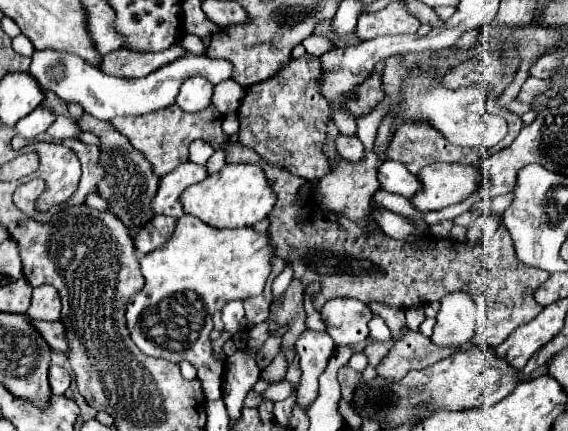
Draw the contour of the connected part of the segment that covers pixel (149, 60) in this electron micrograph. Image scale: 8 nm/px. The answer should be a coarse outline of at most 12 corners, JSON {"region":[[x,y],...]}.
{"region":[[182,46],[158,54],[114,50],[100,70],[118,78],[142,78],[184,56]]}

